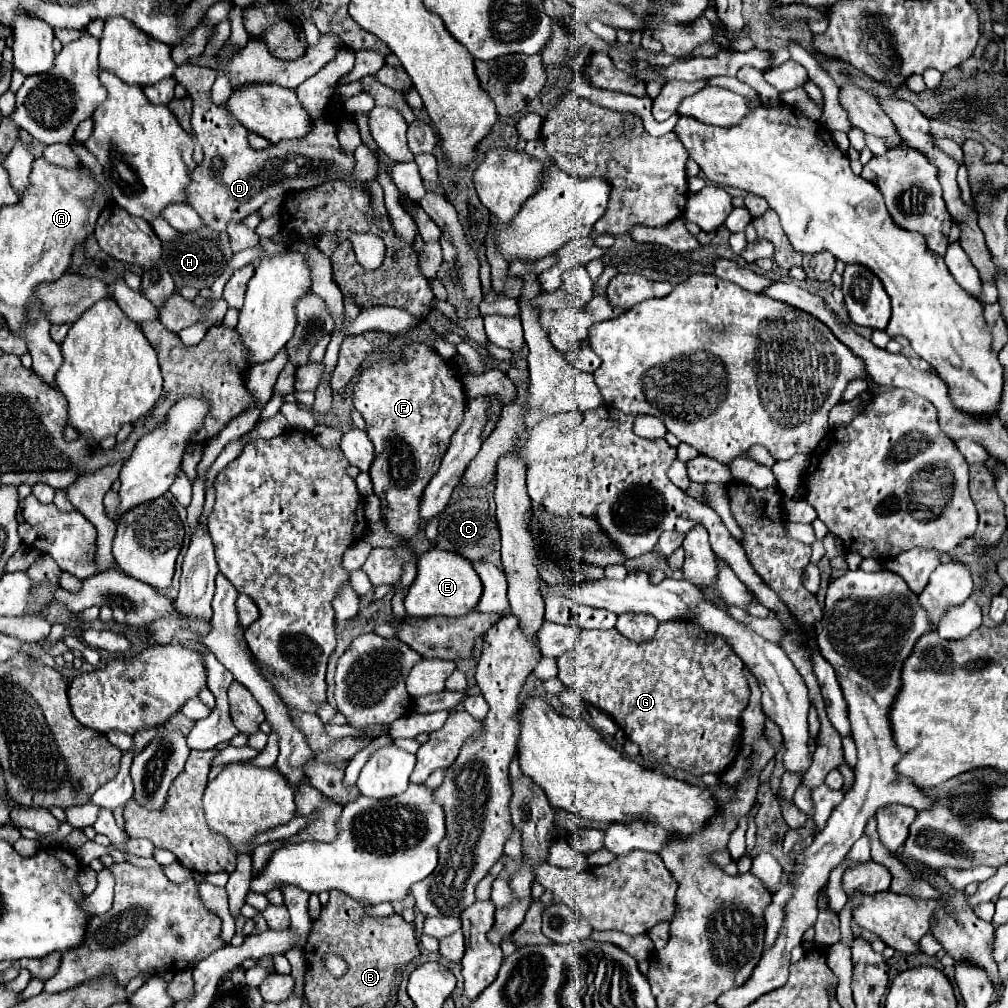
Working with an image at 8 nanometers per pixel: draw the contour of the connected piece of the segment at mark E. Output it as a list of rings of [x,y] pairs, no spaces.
[[[429,548],[417,560],[417,578],[409,586],[405,596],[405,610],[413,618],[429,618],[429,616],[465,616],[471,612],[481,598],[481,582],[479,574],[473,570],[473,562],[439,548]]]

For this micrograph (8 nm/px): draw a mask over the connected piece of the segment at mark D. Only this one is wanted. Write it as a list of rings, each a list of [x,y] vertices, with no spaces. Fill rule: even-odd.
[[[181,64],[175,68],[173,78],[187,90],[193,100],[191,126],[197,142],[203,148],[203,162],[193,170],[191,184],[185,190],[185,202],[195,208],[205,226],[213,230],[225,230],[229,220],[243,220],[251,212],[259,210],[271,196],[287,194],[293,190],[313,188],[329,180],[353,182],[353,154],[345,154],[339,148],[337,128],[327,120],[319,120],[307,138],[283,140],[271,144],[265,150],[253,150],[247,142],[247,130],[239,122],[227,116],[223,106],[213,104],[211,84],[215,72],[197,64]]]

